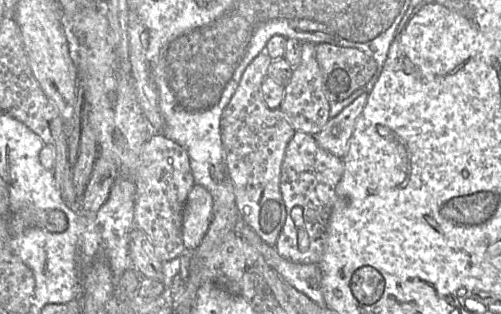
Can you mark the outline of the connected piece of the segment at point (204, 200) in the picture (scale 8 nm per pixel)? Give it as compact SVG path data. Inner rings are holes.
M195 184L184 209L182 238L186 252L193 252L206 234L213 215L213 198L201 185Z

